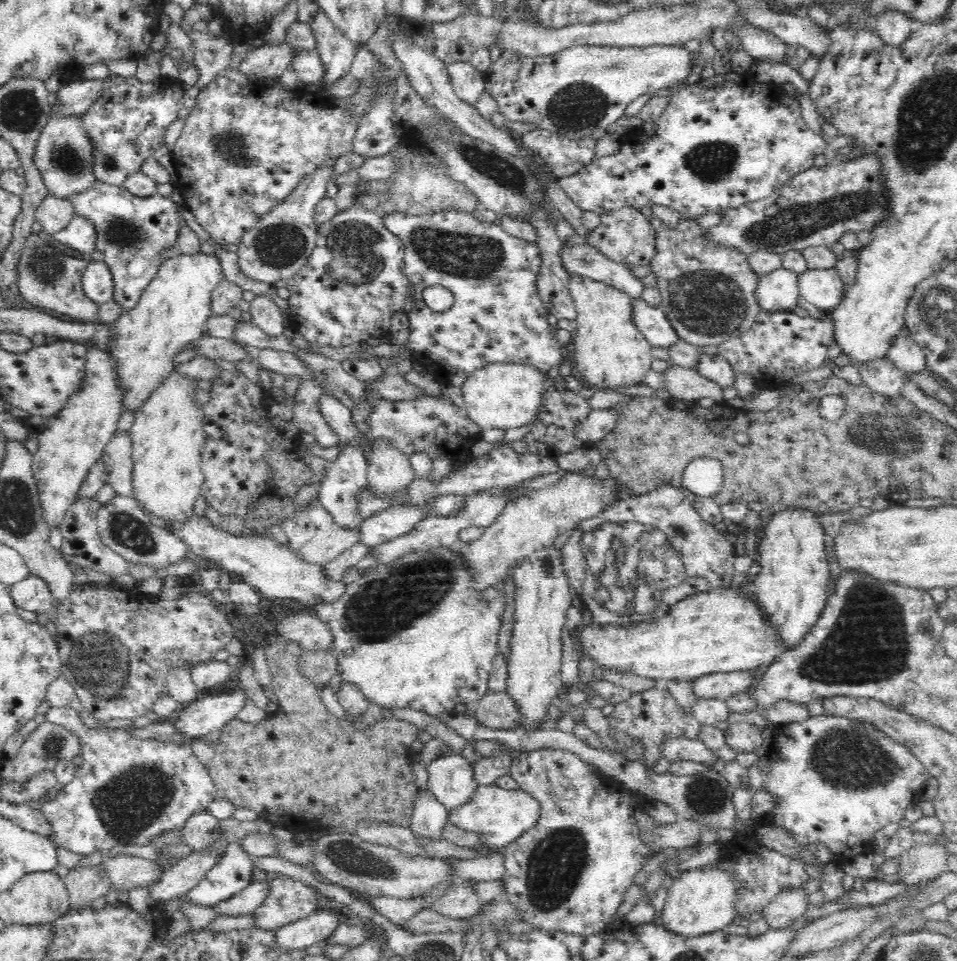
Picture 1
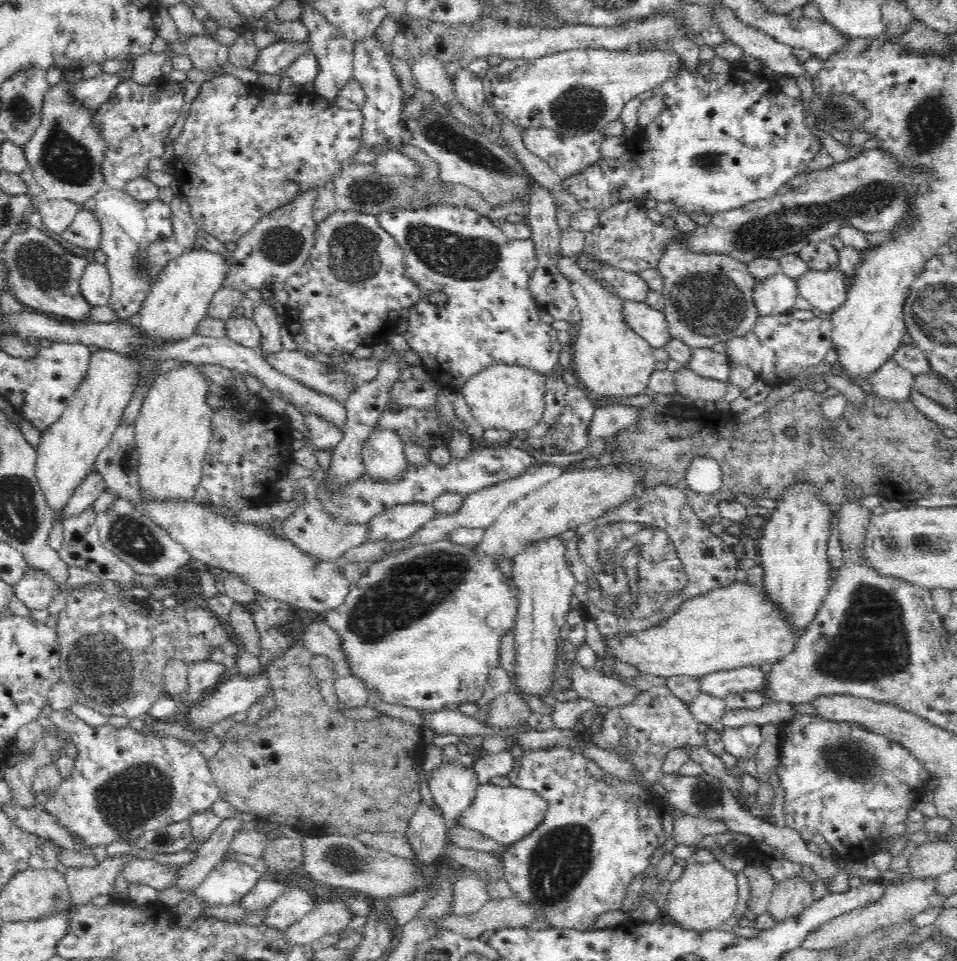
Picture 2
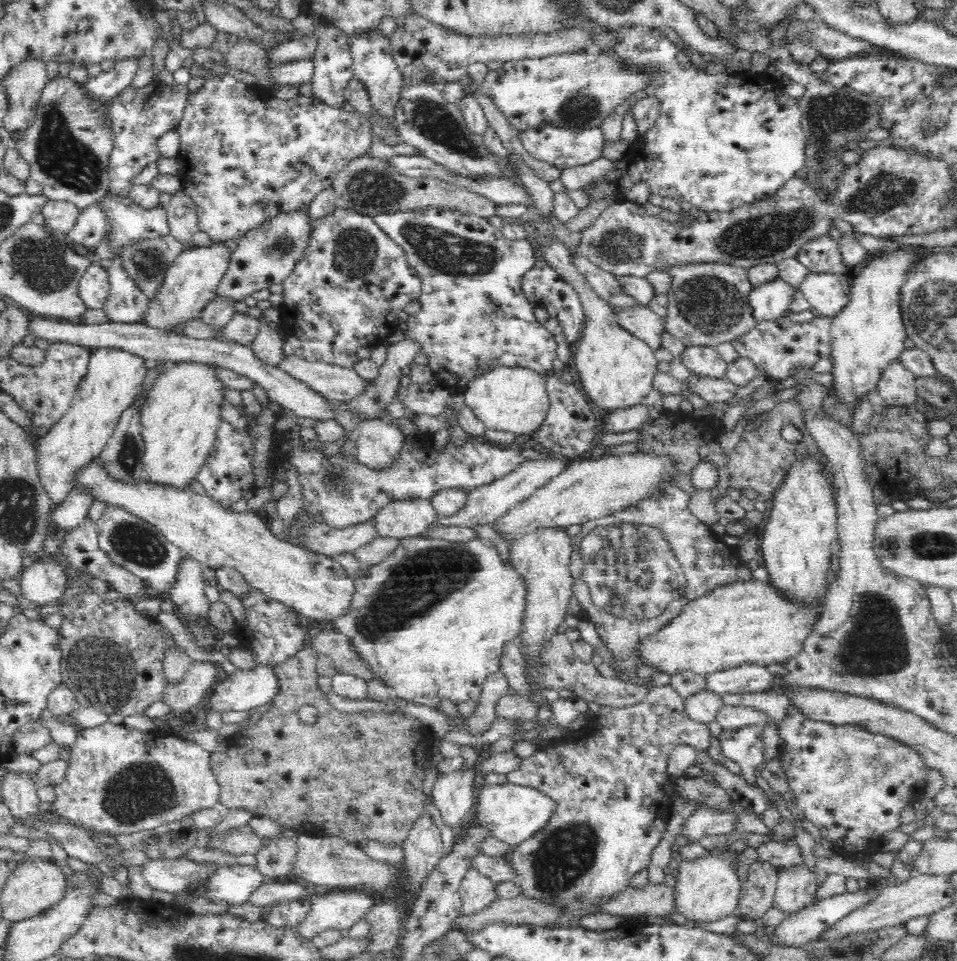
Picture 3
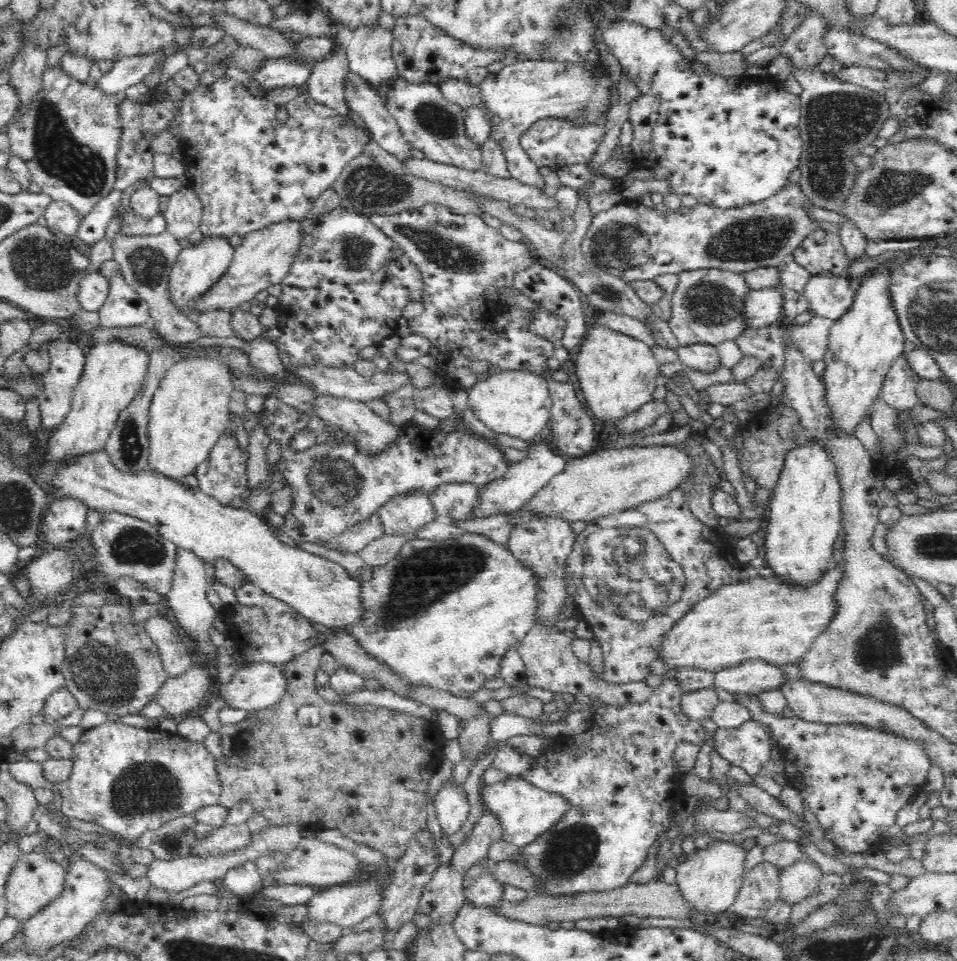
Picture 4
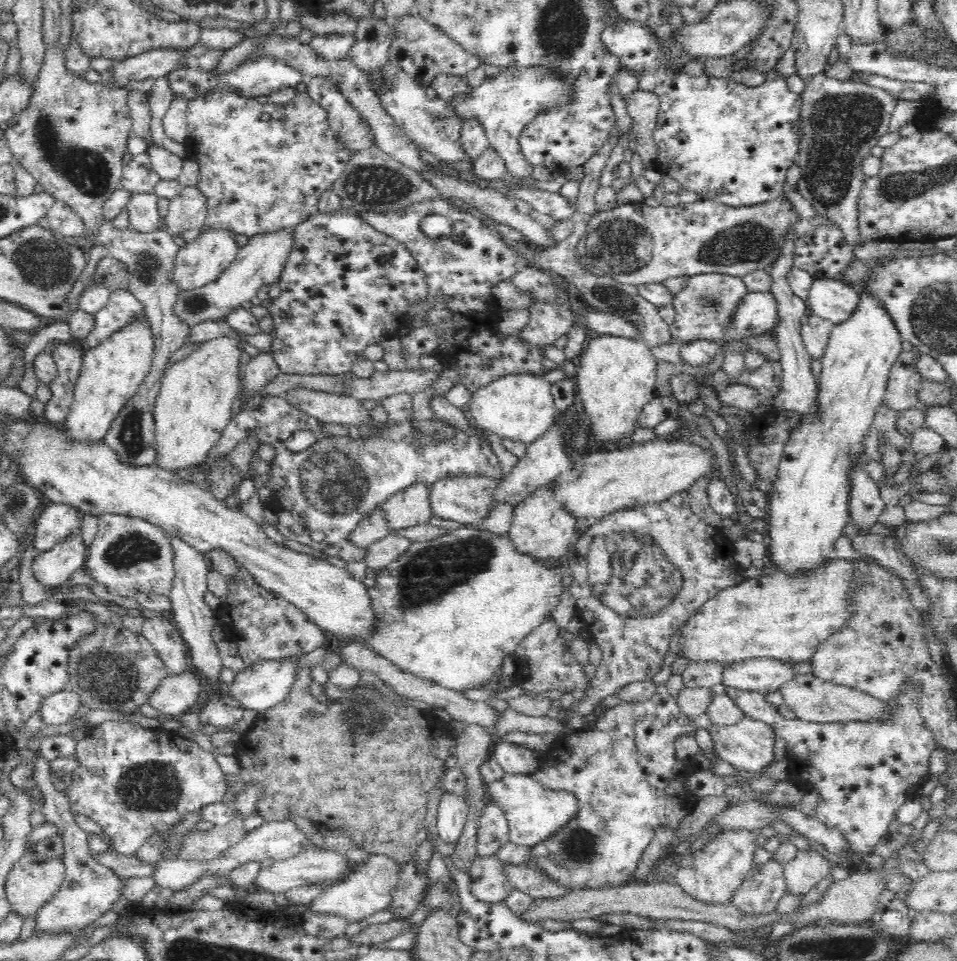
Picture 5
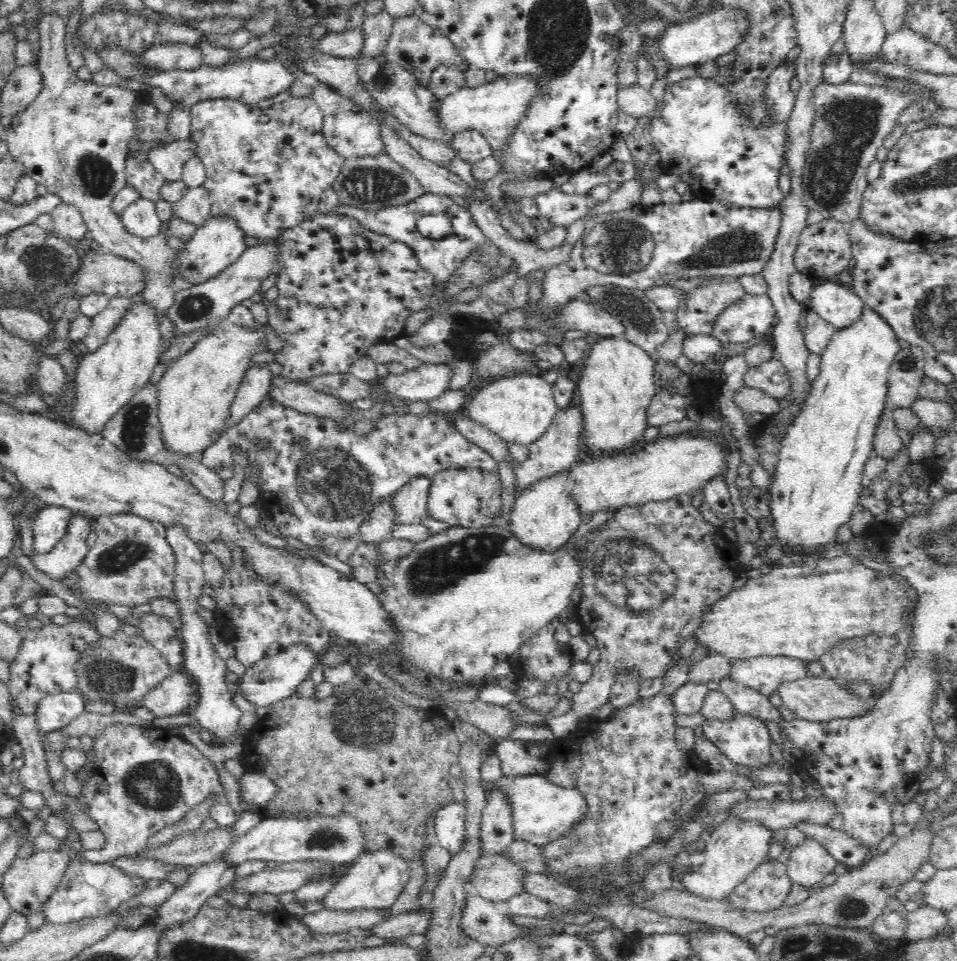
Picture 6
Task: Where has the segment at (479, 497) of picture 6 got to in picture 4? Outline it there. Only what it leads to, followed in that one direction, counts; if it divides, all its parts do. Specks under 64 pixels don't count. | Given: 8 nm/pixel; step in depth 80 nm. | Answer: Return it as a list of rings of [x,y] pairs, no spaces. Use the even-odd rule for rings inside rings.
[[[448,484],[439,487],[432,495],[430,495],[435,512],[440,519],[466,521],[468,514],[472,514],[472,510],[474,510],[474,506],[476,506],[480,488],[484,487],[478,487],[478,485],[472,484]]]

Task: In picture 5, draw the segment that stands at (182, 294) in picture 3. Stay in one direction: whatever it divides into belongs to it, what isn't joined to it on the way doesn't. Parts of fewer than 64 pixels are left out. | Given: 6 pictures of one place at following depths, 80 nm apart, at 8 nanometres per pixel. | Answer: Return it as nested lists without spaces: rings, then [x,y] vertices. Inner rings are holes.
[[[228,231],[201,232],[196,240],[186,242],[179,249],[173,268],[173,280],[178,295],[182,292],[198,291],[198,288],[206,287],[218,280],[236,258],[240,246],[236,243],[235,236],[236,234]]]

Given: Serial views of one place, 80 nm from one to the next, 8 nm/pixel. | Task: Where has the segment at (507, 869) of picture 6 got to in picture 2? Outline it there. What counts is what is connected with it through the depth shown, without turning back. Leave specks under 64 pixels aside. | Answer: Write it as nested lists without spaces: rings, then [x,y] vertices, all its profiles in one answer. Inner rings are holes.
[[[468,874],[453,884],[453,897],[449,910],[462,916],[478,912],[489,900],[485,889],[486,880]]]

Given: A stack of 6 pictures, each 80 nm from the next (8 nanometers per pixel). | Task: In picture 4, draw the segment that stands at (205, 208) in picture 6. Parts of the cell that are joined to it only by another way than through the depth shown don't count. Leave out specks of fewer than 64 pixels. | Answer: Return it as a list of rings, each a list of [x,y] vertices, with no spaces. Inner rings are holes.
[[[189,186],[179,188],[169,196],[165,211],[167,231],[186,243],[188,236],[199,230],[202,203]]]

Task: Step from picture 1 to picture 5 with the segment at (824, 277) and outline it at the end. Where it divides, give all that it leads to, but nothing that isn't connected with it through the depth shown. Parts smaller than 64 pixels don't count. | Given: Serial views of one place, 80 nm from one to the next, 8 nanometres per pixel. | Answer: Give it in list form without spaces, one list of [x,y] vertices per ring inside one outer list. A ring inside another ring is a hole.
[[[816,278],[809,288],[806,303],[811,314],[838,324],[854,312],[858,301],[859,294],[847,282]]]

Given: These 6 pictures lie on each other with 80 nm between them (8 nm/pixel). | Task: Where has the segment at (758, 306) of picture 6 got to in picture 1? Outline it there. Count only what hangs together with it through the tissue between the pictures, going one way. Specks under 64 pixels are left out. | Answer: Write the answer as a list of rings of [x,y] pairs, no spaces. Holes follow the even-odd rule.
[[[782,266],[759,276],[757,285],[758,301],[762,309],[786,311],[797,306],[799,296],[799,274],[794,269]]]

